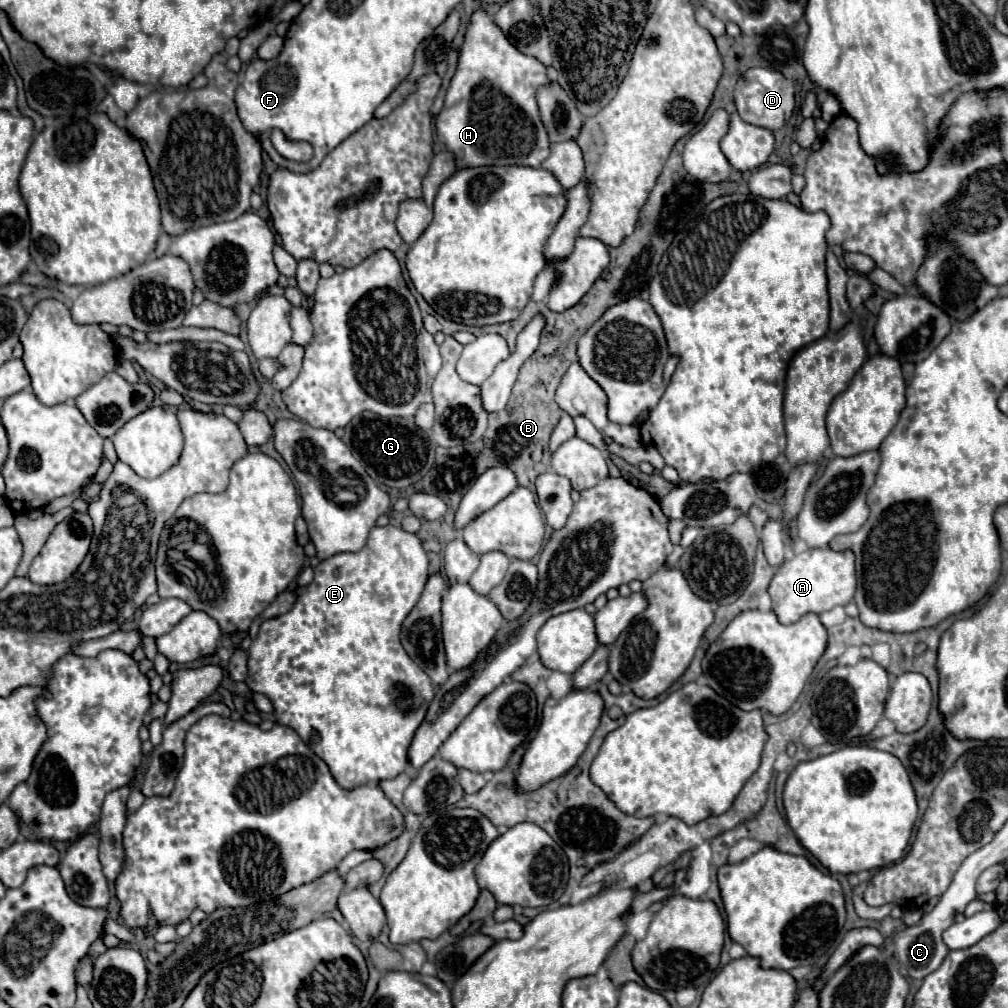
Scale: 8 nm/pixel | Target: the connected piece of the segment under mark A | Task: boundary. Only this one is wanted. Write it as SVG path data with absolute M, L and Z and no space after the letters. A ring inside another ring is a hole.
M829 548L805 550L779 566L771 584L769 596L773 600L773 612L781 624L791 624L803 614L821 614L833 610L835 606L845 606L855 594L855 556L851 550L833 552Z

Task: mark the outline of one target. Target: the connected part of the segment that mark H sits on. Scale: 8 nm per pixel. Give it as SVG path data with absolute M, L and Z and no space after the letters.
M483 8L475 10L467 22L445 106L435 122L439 140L455 152L459 168L509 164L539 168L551 154L551 142L535 94L539 86L547 84L547 68L533 56L519 52Z

